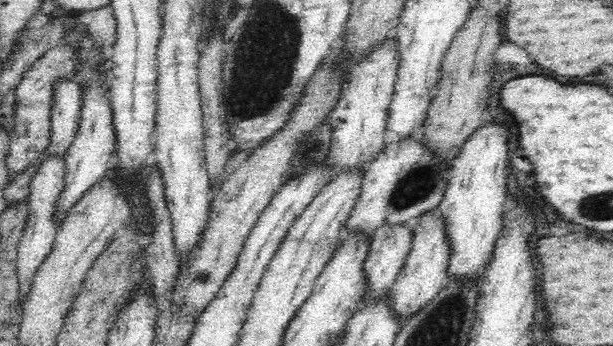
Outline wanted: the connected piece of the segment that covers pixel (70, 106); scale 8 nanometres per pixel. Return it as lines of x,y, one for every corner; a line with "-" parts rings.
62,80
56,84
52,104
51,139
44,151
51,158
65,158
80,124
81,94
77,81

